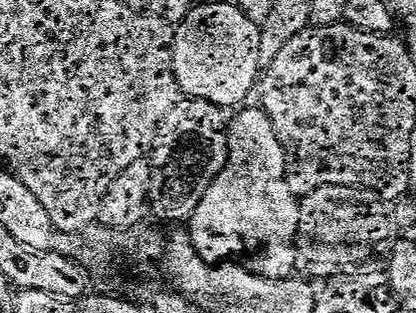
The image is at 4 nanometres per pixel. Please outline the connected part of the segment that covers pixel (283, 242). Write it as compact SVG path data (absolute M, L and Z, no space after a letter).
M263 112L243 114L240 118L237 118L235 122L235 143L233 144L233 152L229 156L229 164L221 172L217 184L213 184L213 188L207 193L205 200L198 206L193 221L195 223L195 234L199 238L199 247L211 258L217 258L225 262L236 262L239 266L246 268L250 274L256 274L261 281L268 284L290 284L296 281L298 274L295 273L302 268L303 262L305 263L303 245L299 242L300 199L287 182L287 176L284 170L283 142L281 141L281 137L279 138L278 132L271 127L271 121L272 119Z

